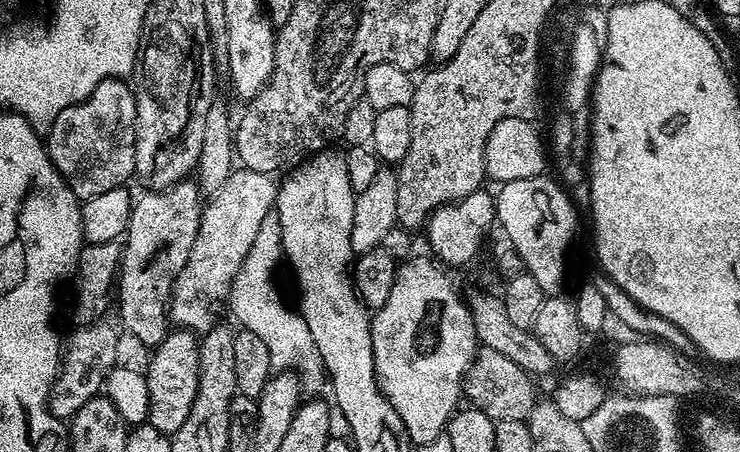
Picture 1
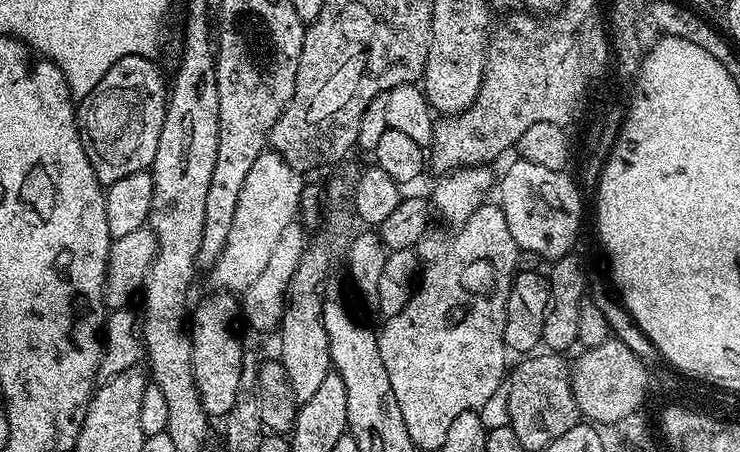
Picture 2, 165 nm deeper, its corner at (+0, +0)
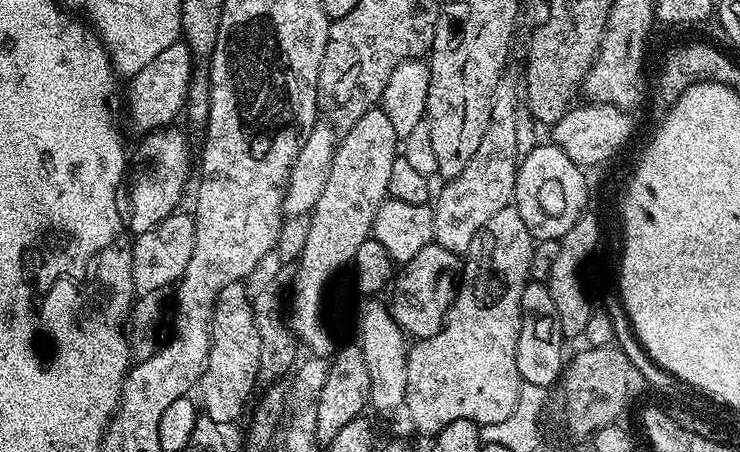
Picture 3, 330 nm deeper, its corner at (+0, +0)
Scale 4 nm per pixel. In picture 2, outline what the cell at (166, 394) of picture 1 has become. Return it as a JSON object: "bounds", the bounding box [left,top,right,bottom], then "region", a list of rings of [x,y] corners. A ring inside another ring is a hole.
{"bounds":[190,290,246,418],"region":[[[219,290],[211,293],[209,300],[204,300],[200,305],[193,307],[190,312],[190,335],[192,337],[192,369],[194,370],[194,382],[198,386],[198,394],[202,406],[207,410],[209,417],[223,418],[234,406],[240,389],[242,378],[242,366],[244,365],[244,354],[246,344],[240,341],[236,333],[236,316],[238,320],[238,300],[233,293]]]}

